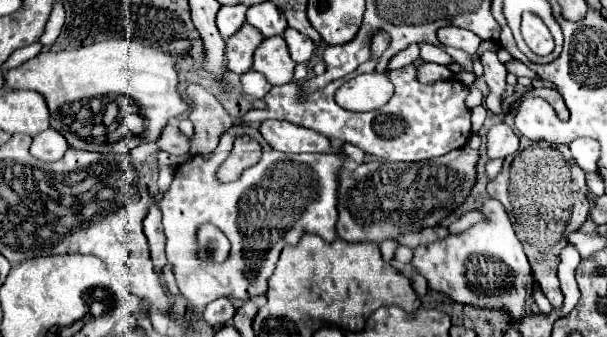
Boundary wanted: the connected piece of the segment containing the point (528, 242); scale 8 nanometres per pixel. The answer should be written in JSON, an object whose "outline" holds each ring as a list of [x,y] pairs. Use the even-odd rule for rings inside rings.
{"outline":[[[517,103],[512,105],[509,114],[504,116],[503,123],[519,135],[522,150],[518,150],[514,156],[506,157],[499,174],[492,182],[488,182],[488,194],[504,204],[516,228],[518,240],[524,246],[536,282],[540,284],[544,296],[548,296],[550,304],[558,308],[562,306],[562,290],[558,286],[556,266],[560,264],[562,248],[568,246],[564,230],[570,222],[572,200],[576,206],[588,204],[588,212],[590,212],[586,174],[582,172],[582,168],[578,168],[578,164],[572,164],[572,160],[568,162],[562,150],[552,146],[550,142],[531,142],[522,136],[514,127],[516,108]]]}

